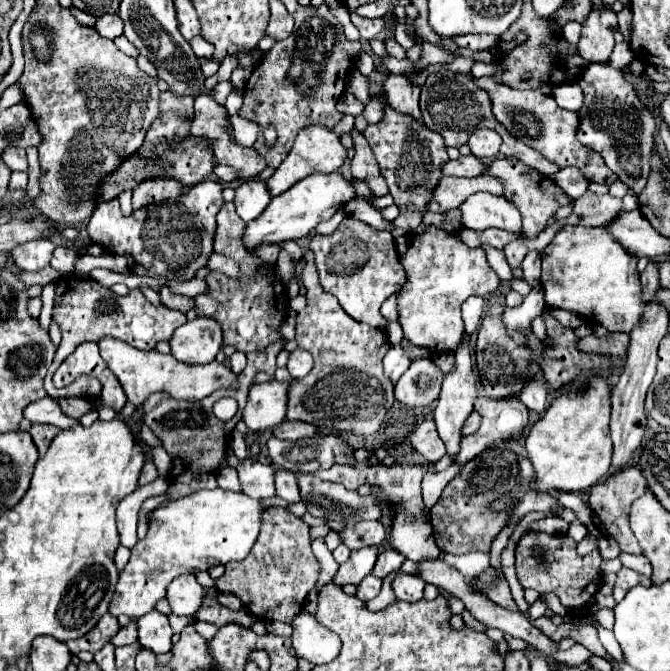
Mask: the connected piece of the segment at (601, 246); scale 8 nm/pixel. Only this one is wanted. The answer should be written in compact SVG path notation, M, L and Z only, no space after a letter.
M563 226L541 252L541 258L541 286L547 306L575 312L589 324L599 324L609 332L629 332L641 322L645 304L641 300L637 258L613 240L605 228Z

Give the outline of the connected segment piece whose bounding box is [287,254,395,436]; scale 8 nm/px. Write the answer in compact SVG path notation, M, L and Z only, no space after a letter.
M305 254L305 268L301 272L301 280L307 288L307 294L305 294L307 306L297 314L295 340L297 340L299 348L315 352L315 366L305 378L291 382L287 420L301 420L301 422L313 424L317 428L327 428L327 430L337 430L337 432L353 432L355 436L371 436L381 428L385 414L389 412L389 408L395 402L393 382L383 374L383 364L381 364L383 356L391 348L389 334L381 328L373 328L369 324L355 322L351 316L347 316L343 312L337 298L327 294L321 288L313 256L307 258L307 254Z

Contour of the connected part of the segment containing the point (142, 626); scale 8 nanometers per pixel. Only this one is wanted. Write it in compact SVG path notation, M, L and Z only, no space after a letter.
M153 610L145 616L141 616L137 620L137 632L139 632L139 638L137 642L155 652L155 654L167 654L171 650L171 636L173 636L173 630L169 626L169 620L165 614Z

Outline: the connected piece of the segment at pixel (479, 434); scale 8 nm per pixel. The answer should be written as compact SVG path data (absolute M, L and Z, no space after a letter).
M477 398L475 410L483 416L481 428L471 436L461 438L461 450L453 456L455 464L465 464L485 448L521 434L529 424L529 410L517 398Z

